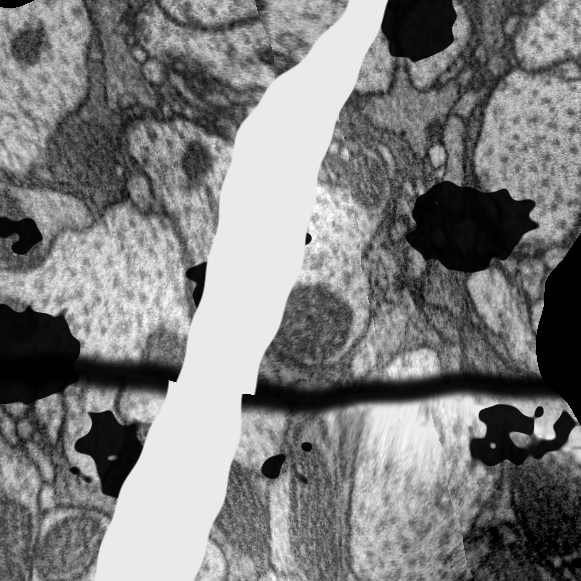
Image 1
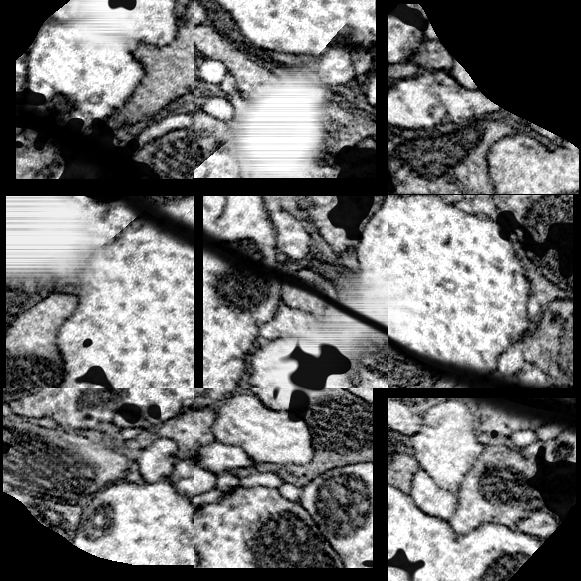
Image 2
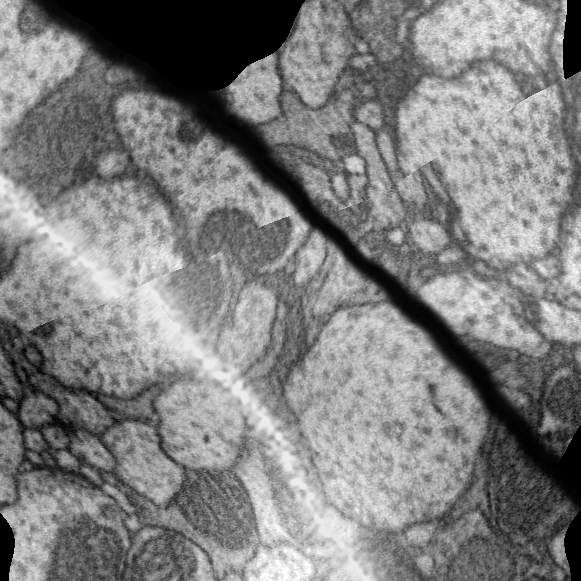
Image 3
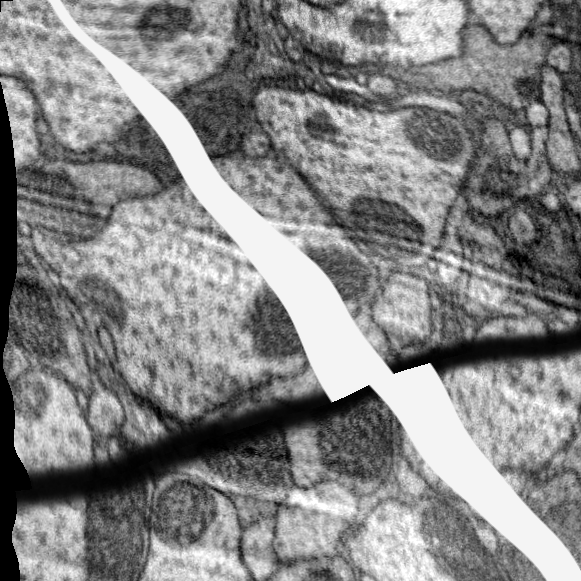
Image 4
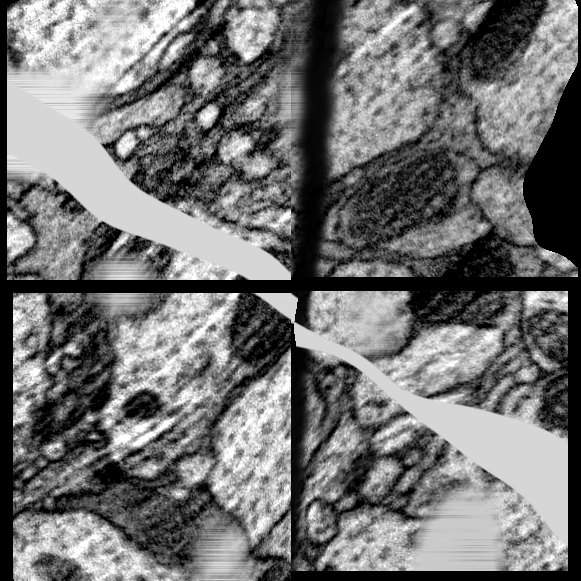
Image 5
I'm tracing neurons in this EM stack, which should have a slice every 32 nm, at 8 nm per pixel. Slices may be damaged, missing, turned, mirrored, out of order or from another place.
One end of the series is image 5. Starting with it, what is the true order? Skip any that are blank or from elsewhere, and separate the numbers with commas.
5, 1, 2, 4, 3

